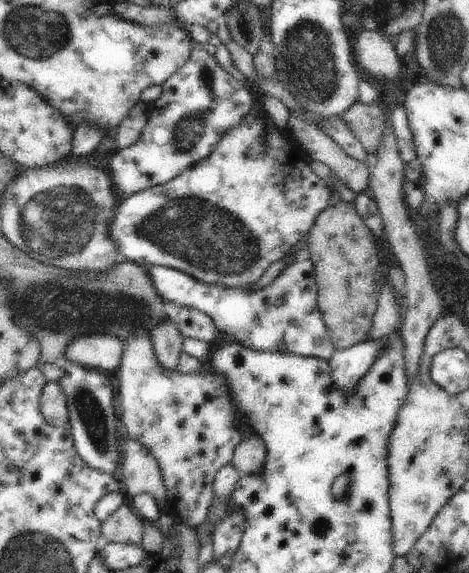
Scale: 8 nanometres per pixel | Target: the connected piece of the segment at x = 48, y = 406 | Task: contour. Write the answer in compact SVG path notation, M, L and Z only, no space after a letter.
M48 381L39 398L39 411L49 425L59 427L69 422L69 410L67 409L67 396L61 389L60 383Z

